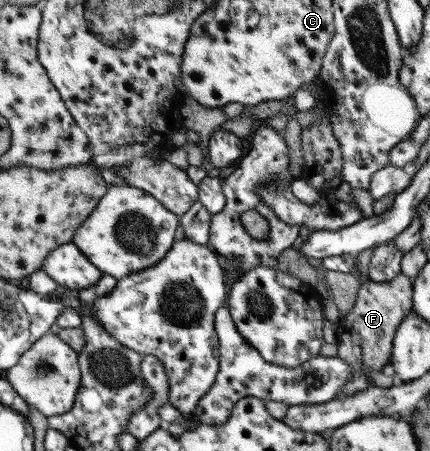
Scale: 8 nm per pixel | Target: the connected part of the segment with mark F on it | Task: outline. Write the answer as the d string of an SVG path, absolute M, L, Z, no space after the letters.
M402 273L394 279L383 282L362 280L355 306L345 314L343 326L346 327L346 332L341 338L342 344L339 344L337 354L351 365L353 370L351 379L337 393L336 400L368 389L368 380L365 375L362 375L360 362L372 367L374 371L382 371L384 365L390 361L396 330L413 309L412 284L413 279Z

